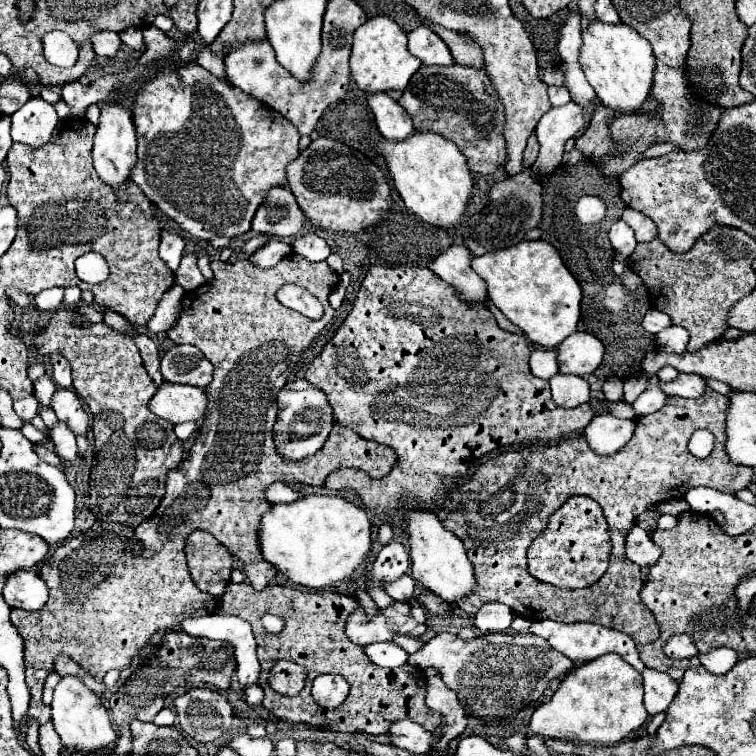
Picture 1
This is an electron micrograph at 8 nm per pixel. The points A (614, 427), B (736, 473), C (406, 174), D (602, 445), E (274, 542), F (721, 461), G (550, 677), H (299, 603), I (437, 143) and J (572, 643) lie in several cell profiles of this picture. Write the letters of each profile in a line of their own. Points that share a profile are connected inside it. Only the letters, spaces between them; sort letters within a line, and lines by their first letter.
A D
B F
C I
E
G
H
J

